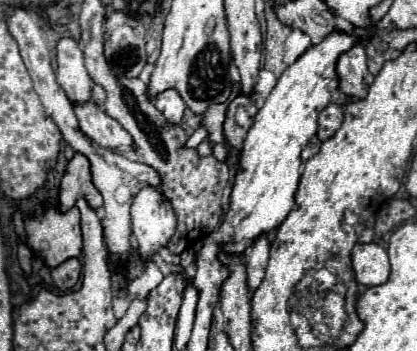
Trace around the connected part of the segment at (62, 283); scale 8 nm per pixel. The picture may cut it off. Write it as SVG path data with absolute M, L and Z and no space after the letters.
M68 259L64 263L60 263L58 267L52 269L52 279L54 279L54 285L60 289L60 291L68 291L76 285L78 277L80 277L80 271L82 271L82 265L78 259Z

